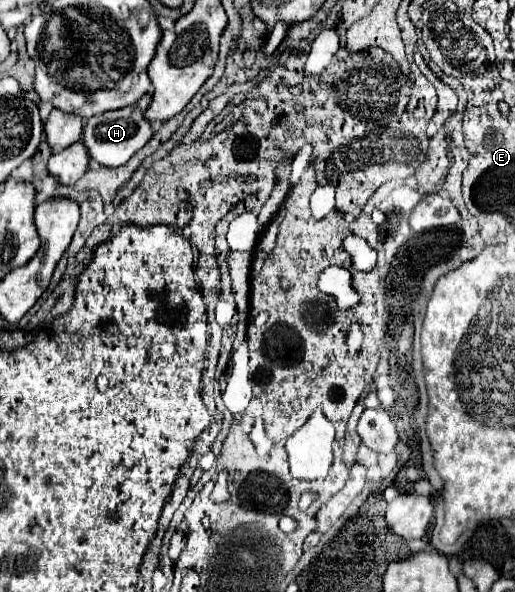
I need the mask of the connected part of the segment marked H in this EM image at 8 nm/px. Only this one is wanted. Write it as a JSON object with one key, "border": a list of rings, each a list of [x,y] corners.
{"border":[[[151,94],[143,96],[139,102],[115,110],[115,112],[103,112],[99,116],[93,116],[91,120],[87,120],[85,128],[83,128],[83,142],[89,150],[91,160],[103,164],[103,166],[123,166],[137,150],[141,150],[151,138],[153,138],[153,126],[151,122],[145,118],[145,110],[149,108],[151,102]]]}

